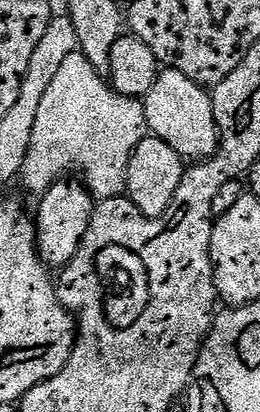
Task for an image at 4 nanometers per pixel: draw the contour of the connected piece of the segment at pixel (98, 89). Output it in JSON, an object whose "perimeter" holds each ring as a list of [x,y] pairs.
{"perimeter":[[[74,53],[58,67],[46,96],[42,96],[34,132],[30,132],[30,150],[26,152],[22,182],[32,190],[43,192],[65,177],[66,172],[72,172],[68,170],[81,170],[84,173],[82,181],[91,190],[93,199],[119,198],[128,189],[130,156],[148,133],[143,101],[117,94],[105,75],[99,74],[84,54]]]}

